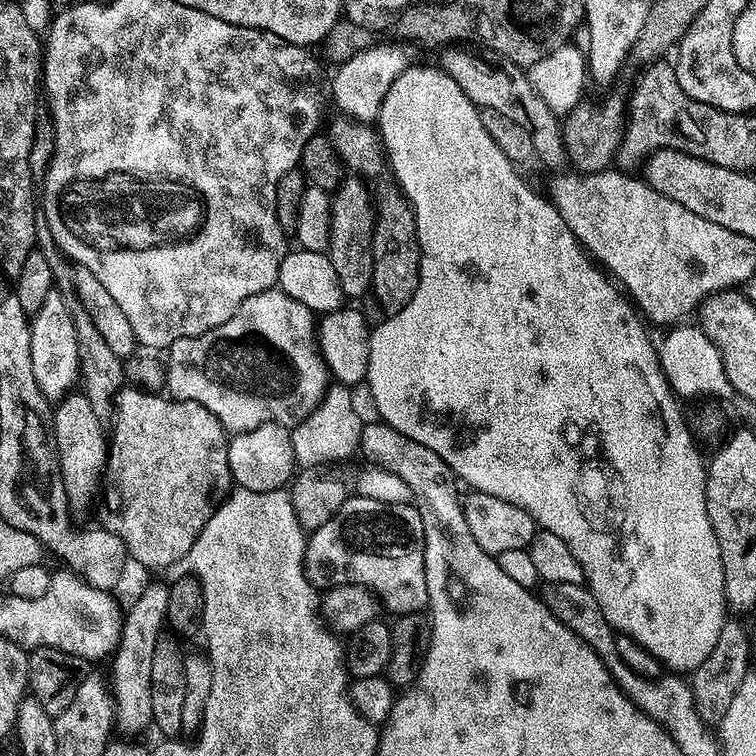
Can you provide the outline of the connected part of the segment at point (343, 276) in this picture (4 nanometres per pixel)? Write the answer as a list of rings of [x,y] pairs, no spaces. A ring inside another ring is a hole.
[[[352,174],[345,177],[335,191],[332,198],[331,236],[327,255],[332,266],[340,268],[340,284],[364,284],[369,291],[373,278],[373,254],[369,250],[369,236],[375,221],[375,213],[371,210],[371,195],[364,187],[365,181]],[[336,260],[340,260],[340,264],[336,264]]]

